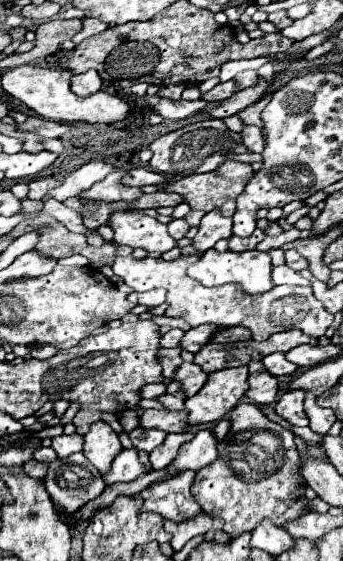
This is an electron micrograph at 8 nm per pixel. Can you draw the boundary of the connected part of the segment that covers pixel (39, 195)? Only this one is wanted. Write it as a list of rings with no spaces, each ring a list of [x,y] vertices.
[[[45,177],[45,179],[33,179],[31,183],[29,183],[29,199],[35,199],[35,201],[39,201],[39,199],[43,199],[45,195],[47,195],[47,191],[49,189],[53,189],[53,187],[57,187],[59,185],[59,181],[55,181],[53,177]]]

